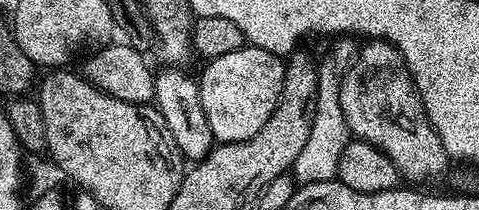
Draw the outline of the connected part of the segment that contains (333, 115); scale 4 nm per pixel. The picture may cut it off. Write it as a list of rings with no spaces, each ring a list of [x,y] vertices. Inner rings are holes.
[[[340,36],[328,50],[324,59],[319,59],[316,75],[318,76],[318,92],[314,104],[314,124],[310,124],[310,137],[298,152],[298,160],[294,160],[290,174],[297,183],[331,182],[336,178],[336,168],[346,144],[350,140],[350,133],[343,116],[342,106],[339,104],[339,90],[343,78],[353,66],[358,54],[358,42],[352,36]]]

